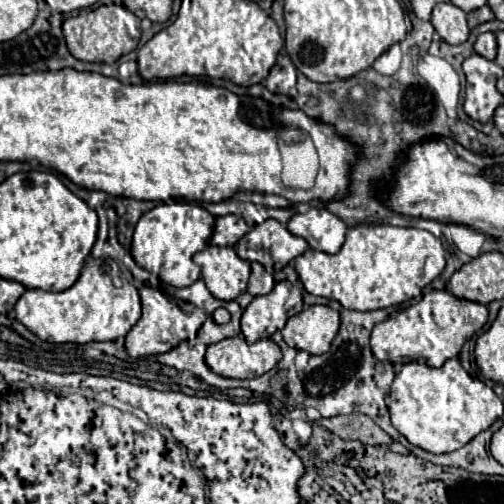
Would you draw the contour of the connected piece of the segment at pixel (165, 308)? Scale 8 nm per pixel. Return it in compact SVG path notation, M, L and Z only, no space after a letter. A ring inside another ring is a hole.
M142 287L140 299L142 299L142 317L126 335L126 351L130 357L166 353L178 343L194 339L198 329L202 327L202 321L206 321L206 313L198 309L196 305L177 299L164 291L152 289L152 287Z

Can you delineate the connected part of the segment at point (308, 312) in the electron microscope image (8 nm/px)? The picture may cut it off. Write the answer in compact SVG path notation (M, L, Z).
M310 305L302 313L288 319L286 327L282 329L282 337L284 337L286 345L290 345L290 347L296 347L300 351L308 351L310 355L322 355L330 349L332 339L338 333L338 325L340 325L340 313L338 311L334 311L328 305Z

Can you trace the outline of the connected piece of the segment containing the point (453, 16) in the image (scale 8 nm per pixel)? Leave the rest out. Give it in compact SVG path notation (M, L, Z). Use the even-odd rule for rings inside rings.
M438 3L434 7L432 25L438 35L450 45L460 45L470 35L470 29L466 25L466 13L452 3Z

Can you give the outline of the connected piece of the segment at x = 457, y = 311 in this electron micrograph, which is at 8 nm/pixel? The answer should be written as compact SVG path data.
M431 290L424 294L422 301L406 309L398 315L378 323L372 329L370 345L372 353L380 361L390 363L426 363L432 367L444 365L448 359L458 357L462 345L480 331L488 321L488 309L482 303L458 299L446 290Z

